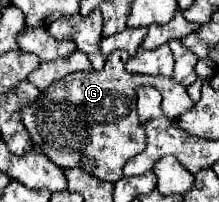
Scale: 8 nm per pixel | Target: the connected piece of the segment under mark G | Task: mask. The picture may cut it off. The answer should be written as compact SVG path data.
M115 50L105 60L103 70L73 72L53 82L39 98L21 108L21 122L27 128L31 142L59 168L75 168L85 156L95 160L95 170L91 172L95 178L105 182L117 182L123 178L125 162L143 152L147 140L135 108L137 86L147 84L157 88L163 96L163 114L169 118L177 118L193 106L185 86L173 78L131 74L125 70L127 58L129 54L123 50Z

